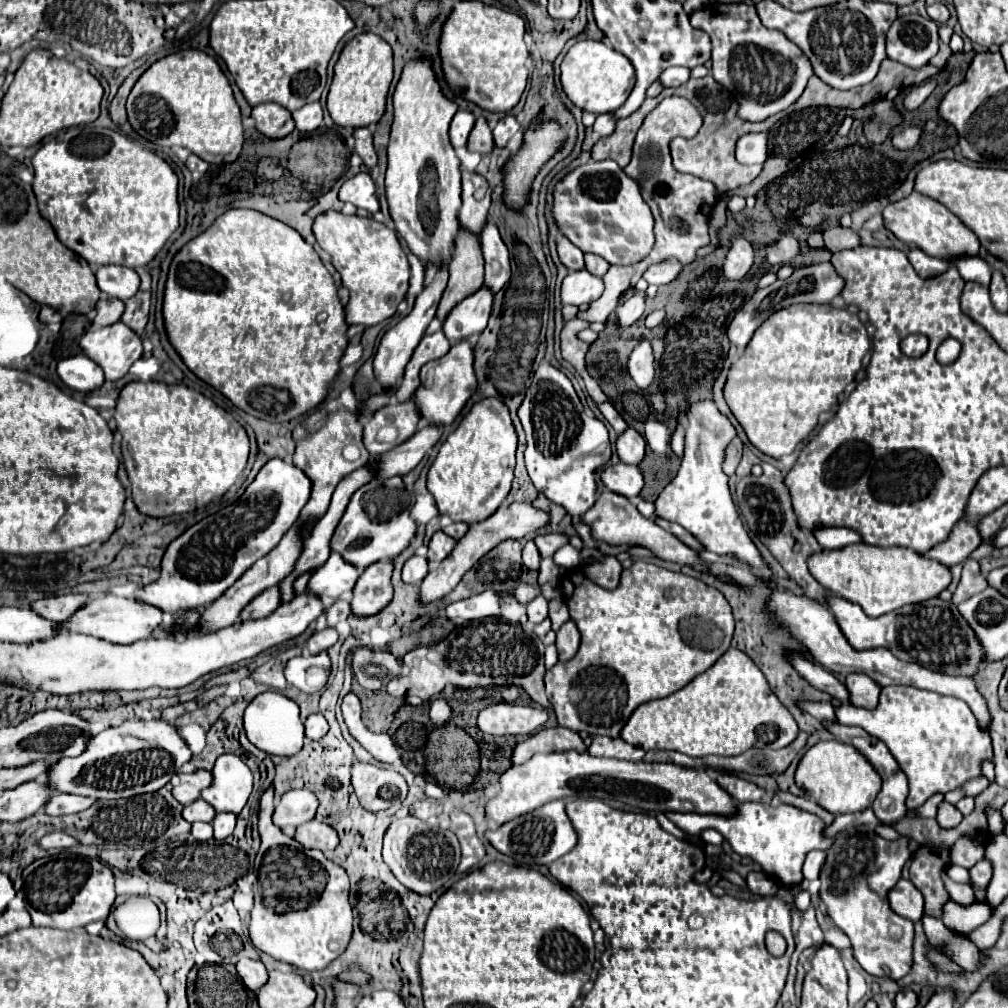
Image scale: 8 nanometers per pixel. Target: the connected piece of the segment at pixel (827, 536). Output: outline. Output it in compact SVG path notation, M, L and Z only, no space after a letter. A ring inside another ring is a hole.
M821 528L821 530L815 530L815 538L821 544L821 548L829 548L829 550L861 542L859 532L851 528Z

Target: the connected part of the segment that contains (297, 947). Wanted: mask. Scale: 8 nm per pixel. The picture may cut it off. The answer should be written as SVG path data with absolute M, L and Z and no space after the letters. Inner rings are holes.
M331 862L331 884L319 882L309 884L309 880L299 878L299 890L307 886L305 898L311 898L311 904L303 910L289 910L285 914L273 912L269 906L263 904L261 894L255 898L255 908L251 912L249 936L261 952L269 954L275 960L287 962L299 970L315 972L325 970L335 958L339 958L353 934L353 912L349 904L349 878L347 872ZM311 886L311 888L309 888Z

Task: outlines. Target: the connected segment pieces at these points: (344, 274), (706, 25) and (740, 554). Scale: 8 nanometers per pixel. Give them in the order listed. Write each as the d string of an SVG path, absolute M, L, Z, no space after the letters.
M335 210L315 218L313 234L317 244L331 256L335 270L341 274L343 286L349 290L345 322L375 326L393 316L409 288L409 262L397 234L369 216L345 216Z
M709 4L701 8L699 12L691 14L691 24L695 28L701 28L709 34L711 46L713 46L713 68L711 76L727 86L737 98L739 98L739 114L747 120L765 120L785 108L789 108L805 90L805 84L809 76L813 74L811 64L807 62L807 56L801 54L801 50L787 40L779 30L767 30L755 12L755 6L747 4Z
M711 400L693 402L693 406L687 410L687 420L689 426L685 436L685 456L681 460L681 468L677 476L659 494L655 502L655 514L669 522L681 524L709 552L715 552L719 556L731 554L739 562L745 562L755 574L769 570L769 564L763 560L761 552L749 538L749 532L739 518L737 506L727 484L729 478L721 470L725 446L737 436L735 426L729 422L725 414L717 410L717 406Z

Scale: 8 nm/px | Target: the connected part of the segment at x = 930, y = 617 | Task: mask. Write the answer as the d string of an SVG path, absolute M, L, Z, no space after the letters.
M827 592L827 606L833 612L847 642L851 642L855 650L883 646L905 662L919 662L919 666L927 666L929 670L963 676L973 676L975 668L983 662L983 648L979 646L979 640L975 638L973 630L967 626L953 602L929 598L925 602L907 604L899 610L871 618L857 604Z

